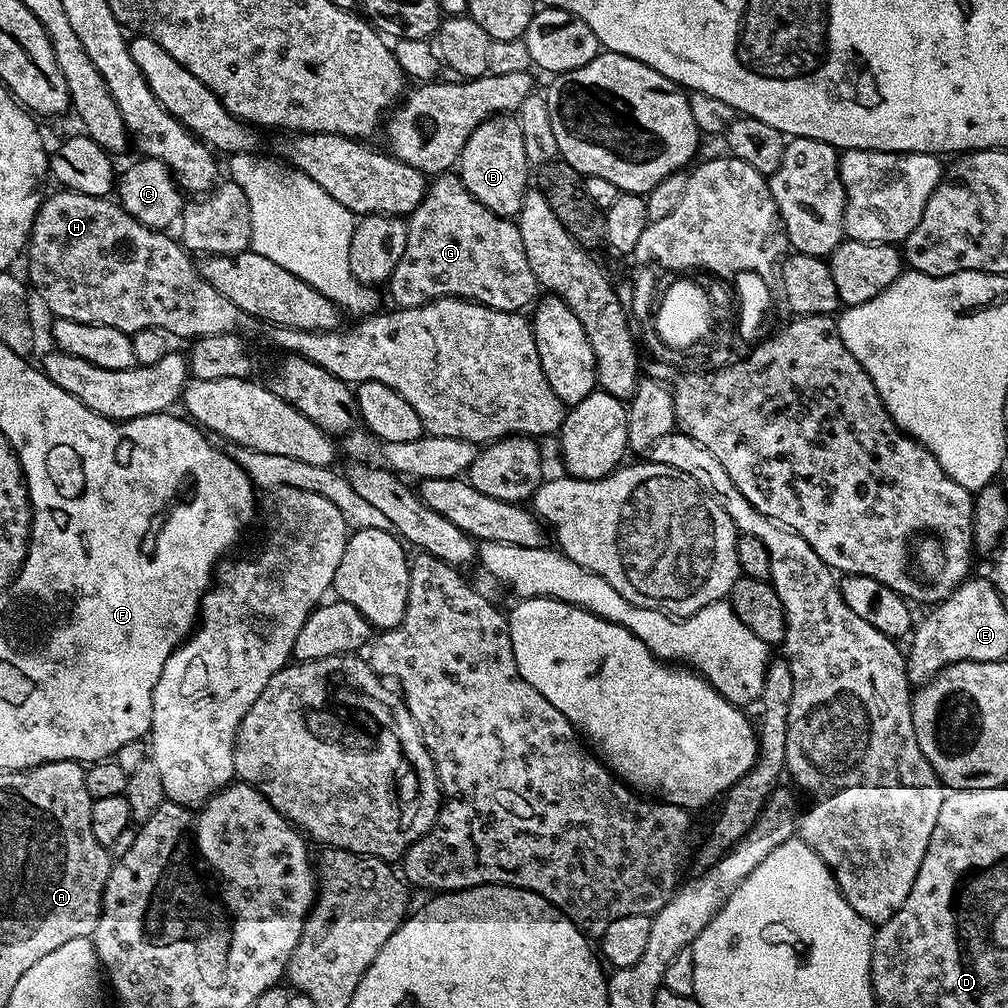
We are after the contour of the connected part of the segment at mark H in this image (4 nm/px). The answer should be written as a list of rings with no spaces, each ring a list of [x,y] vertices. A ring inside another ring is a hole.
[[[56,190],[53,196],[45,195],[40,202],[40,209],[32,223],[32,234],[28,238],[28,246],[26,249],[26,260],[28,256],[28,276],[27,283],[34,291],[40,295],[40,300],[53,313],[53,317],[62,320],[73,320],[74,322],[86,322],[87,324],[101,324],[102,326],[114,326],[114,330],[122,330],[123,332],[133,334],[147,328],[159,329],[169,337],[188,336],[187,338],[199,338],[202,336],[213,336],[214,334],[226,334],[227,332],[235,332],[241,337],[256,336],[262,327],[261,321],[251,314],[239,309],[234,302],[230,302],[229,298],[223,296],[218,290],[203,279],[197,272],[197,265],[192,262],[193,257],[182,247],[181,241],[168,237],[169,233],[164,230],[155,228],[147,228],[142,222],[138,222],[138,218],[134,218],[125,208],[120,207],[115,199],[105,198],[103,196],[91,196],[90,194],[82,194],[71,190]]]

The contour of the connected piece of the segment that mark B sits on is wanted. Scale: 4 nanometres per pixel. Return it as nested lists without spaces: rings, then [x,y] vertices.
[[[512,114],[492,116],[470,134],[458,161],[458,175],[466,190],[482,206],[494,214],[509,218],[519,217],[524,205],[524,194],[530,188],[530,165],[522,142],[522,126]]]

